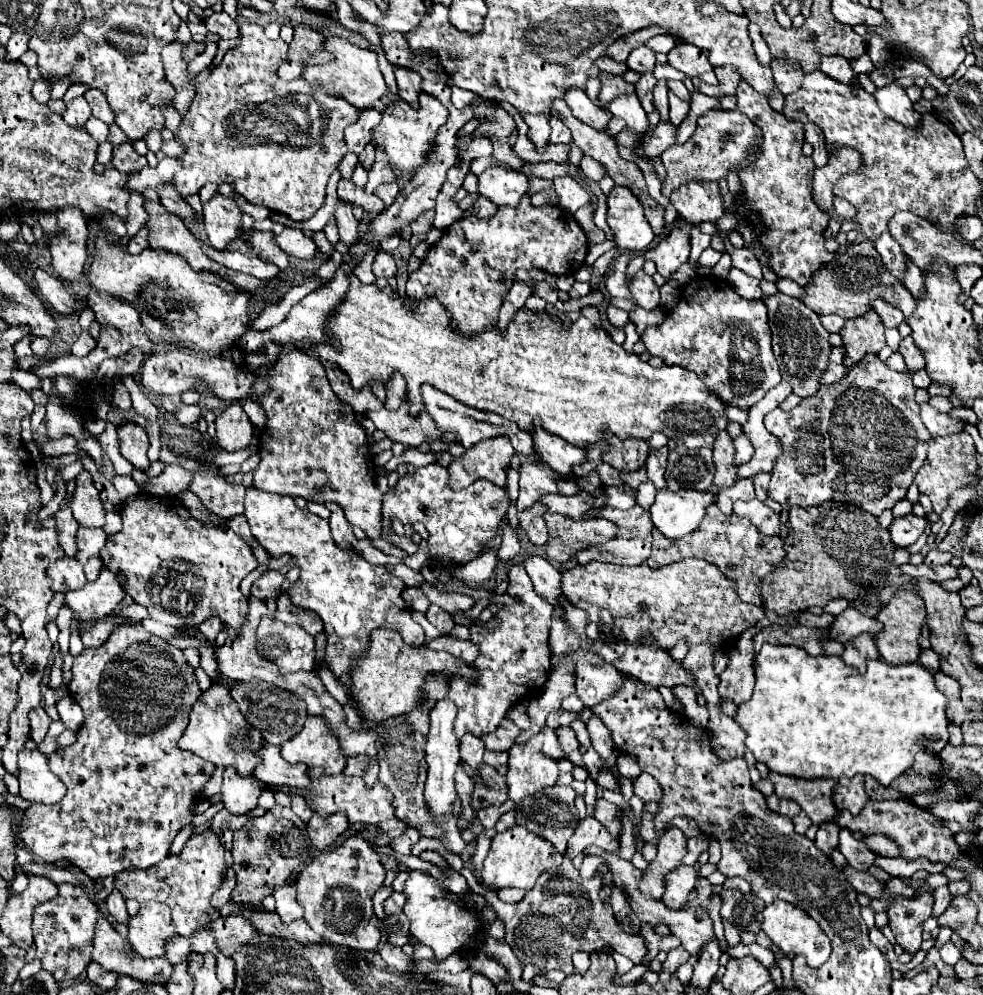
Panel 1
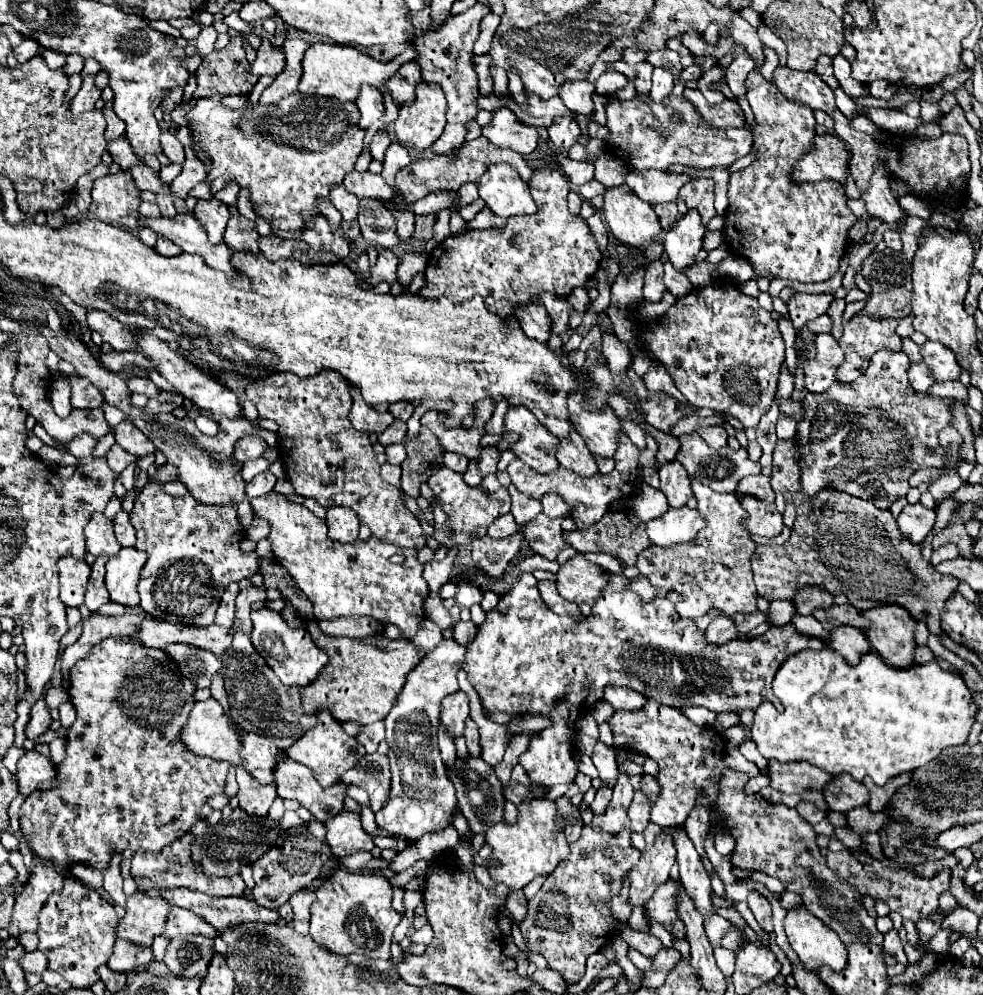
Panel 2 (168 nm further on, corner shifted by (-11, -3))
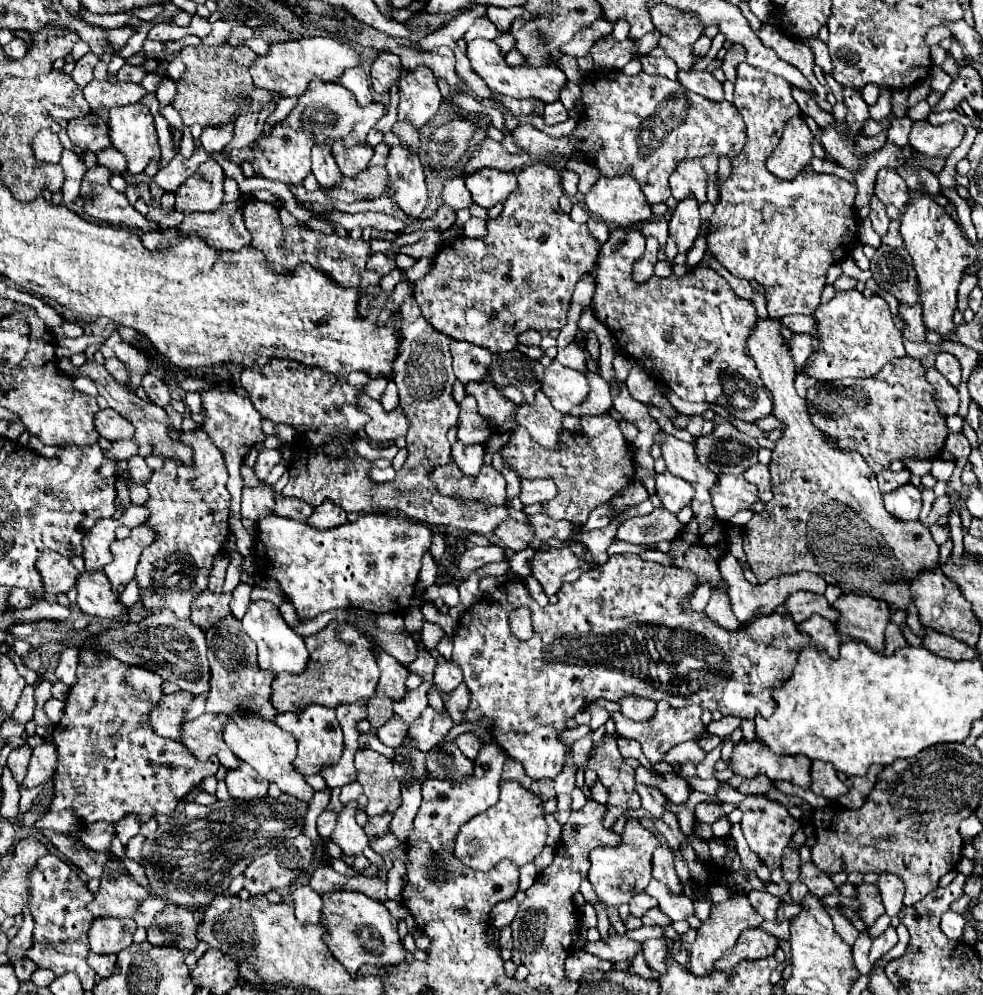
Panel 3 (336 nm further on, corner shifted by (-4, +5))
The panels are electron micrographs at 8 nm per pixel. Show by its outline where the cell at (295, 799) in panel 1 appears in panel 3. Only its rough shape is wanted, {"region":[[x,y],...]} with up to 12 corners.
{"region":[[325,810],[317,818],[317,832],[329,838],[339,814]]}

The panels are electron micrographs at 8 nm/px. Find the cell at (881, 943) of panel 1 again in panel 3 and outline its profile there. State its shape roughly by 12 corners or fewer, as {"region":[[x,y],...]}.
{"region":[[895,928],[873,940],[869,960],[875,964],[897,944]]}

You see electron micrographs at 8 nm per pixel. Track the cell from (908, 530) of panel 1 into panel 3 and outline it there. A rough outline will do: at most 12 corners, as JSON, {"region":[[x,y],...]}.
{"region":[[905,484],[883,494],[893,516],[917,520],[921,490]]}

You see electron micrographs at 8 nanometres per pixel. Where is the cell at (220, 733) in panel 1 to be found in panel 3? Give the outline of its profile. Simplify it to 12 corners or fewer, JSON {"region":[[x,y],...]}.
{"region":[[187,692],[161,698],[149,712],[155,734],[179,740]]}

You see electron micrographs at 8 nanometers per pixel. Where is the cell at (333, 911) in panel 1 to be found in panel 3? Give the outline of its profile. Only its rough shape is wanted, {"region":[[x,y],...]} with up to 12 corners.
{"region":[[365,894],[323,896],[323,940],[355,974],[405,962],[397,920]]}

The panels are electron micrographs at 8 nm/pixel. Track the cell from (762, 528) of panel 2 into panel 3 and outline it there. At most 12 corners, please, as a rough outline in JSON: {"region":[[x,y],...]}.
{"region":[[717,474],[711,498],[717,518],[729,520],[757,502],[743,476]]}

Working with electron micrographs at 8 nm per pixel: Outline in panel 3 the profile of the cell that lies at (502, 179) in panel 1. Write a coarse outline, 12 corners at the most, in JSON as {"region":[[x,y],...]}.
{"region":[[477,170],[465,178],[481,208],[505,202],[517,190],[513,172]]}

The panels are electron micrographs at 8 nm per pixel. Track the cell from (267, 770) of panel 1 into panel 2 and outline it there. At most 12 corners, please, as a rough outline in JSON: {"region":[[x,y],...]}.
{"region":[[242,734],[242,766],[262,784],[284,754],[272,740]]}

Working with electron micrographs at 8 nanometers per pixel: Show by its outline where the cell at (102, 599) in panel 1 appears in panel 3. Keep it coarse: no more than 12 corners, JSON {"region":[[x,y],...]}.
{"region":[[147,524],[109,548],[105,576],[113,588],[129,584],[143,548],[155,540]]}

